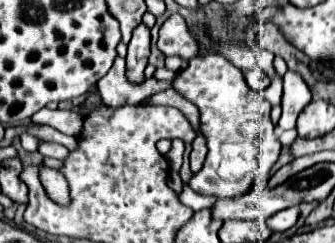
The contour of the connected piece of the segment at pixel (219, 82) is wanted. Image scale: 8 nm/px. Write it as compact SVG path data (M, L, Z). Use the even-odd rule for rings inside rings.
M201 54L189 60L185 70L175 74L171 88L199 108L199 132L205 138L207 158L201 172L197 172L189 182L195 192L231 198L251 190L259 170L265 176L269 174L281 152L281 144L269 120L271 104L263 94L247 86L239 68L219 54Z

